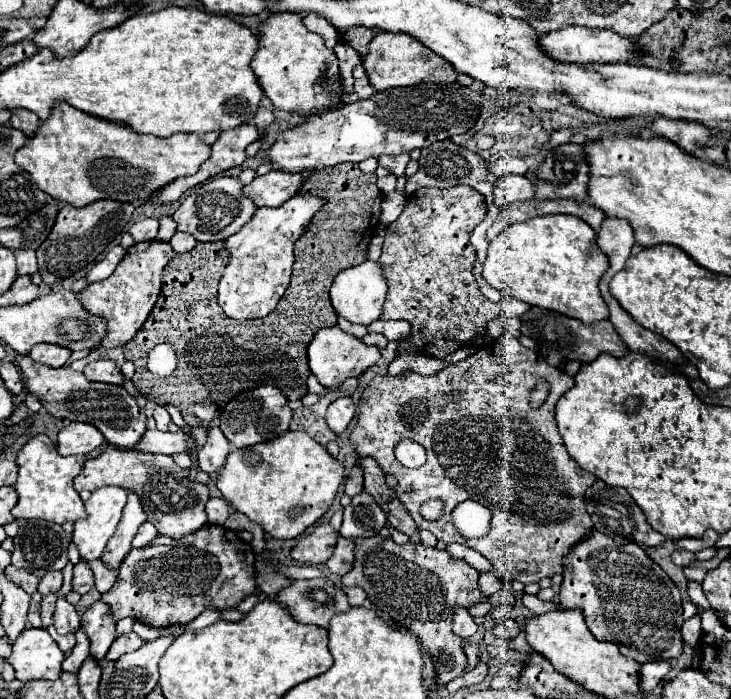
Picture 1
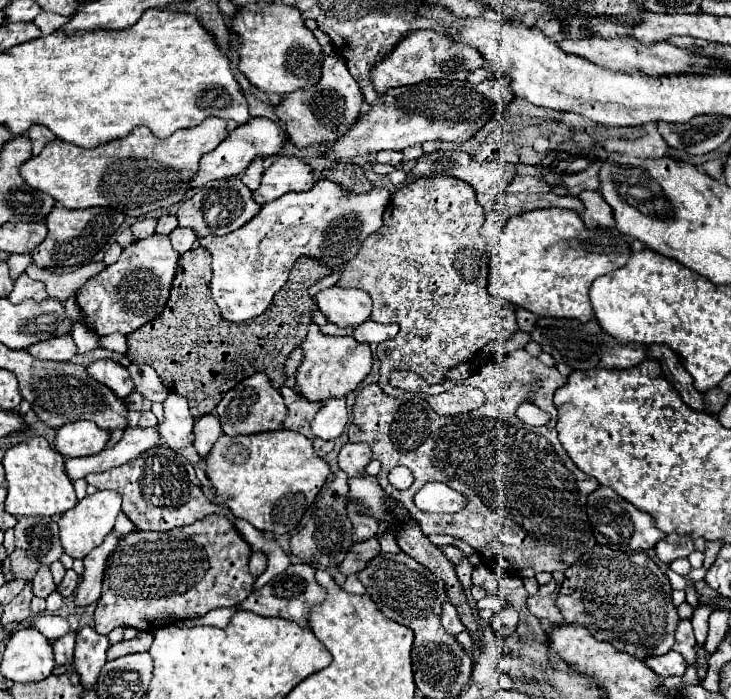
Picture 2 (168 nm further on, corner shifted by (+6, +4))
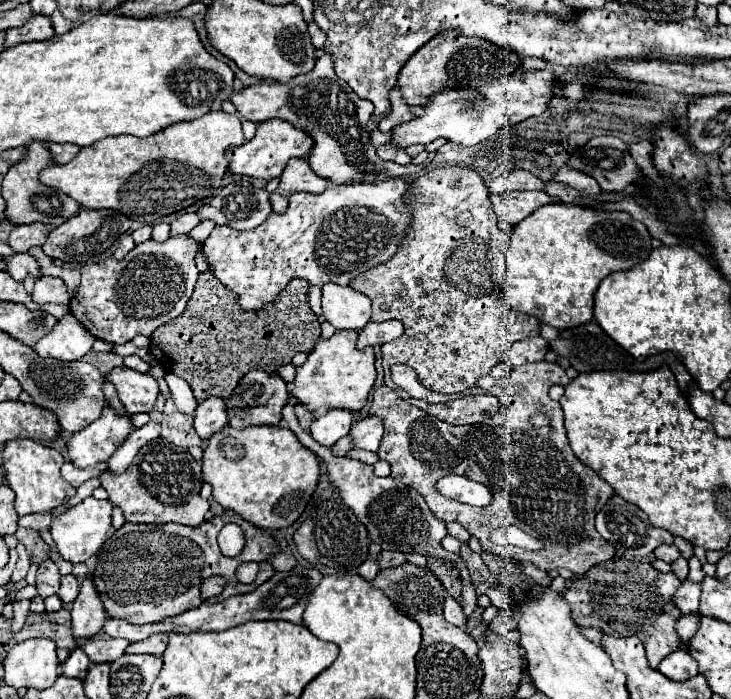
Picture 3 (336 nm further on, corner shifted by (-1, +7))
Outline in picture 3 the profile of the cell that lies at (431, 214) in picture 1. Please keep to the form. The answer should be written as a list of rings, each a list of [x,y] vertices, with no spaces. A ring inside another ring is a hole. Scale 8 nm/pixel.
[[[444,166],[416,178],[404,194],[404,202],[412,212],[408,232],[404,234],[396,254],[368,272],[356,276],[350,286],[364,292],[372,300],[373,322],[399,320],[404,324],[404,334],[398,340],[382,344],[384,382],[394,388],[390,380],[390,366],[408,364],[418,372],[420,382],[444,394],[458,394],[472,388],[480,376],[486,376],[490,368],[500,362],[502,354],[516,340],[526,340],[540,334],[540,322],[532,316],[524,316],[500,302],[500,282],[506,274],[506,254],[502,252],[508,234],[496,226],[496,214],[492,210],[484,180],[470,168]]]

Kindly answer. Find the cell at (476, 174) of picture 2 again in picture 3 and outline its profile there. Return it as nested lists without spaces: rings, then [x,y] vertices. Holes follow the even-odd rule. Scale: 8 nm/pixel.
[[[520,168],[510,170],[502,174],[498,180],[488,182],[490,194],[506,194],[512,190],[540,190],[540,186],[545,186],[545,184],[538,176]]]

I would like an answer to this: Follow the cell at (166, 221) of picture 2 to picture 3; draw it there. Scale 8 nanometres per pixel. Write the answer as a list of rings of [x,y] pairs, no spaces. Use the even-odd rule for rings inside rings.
[[[188,212],[178,214],[178,218],[170,224],[170,234],[172,234],[172,236],[188,234],[188,230],[190,230],[190,228],[194,228],[198,222],[200,222],[200,220],[198,220],[198,216],[196,216],[196,214],[188,214]]]

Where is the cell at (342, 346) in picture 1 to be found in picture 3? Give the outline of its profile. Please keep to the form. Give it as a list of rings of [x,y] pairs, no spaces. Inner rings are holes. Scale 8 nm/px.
[[[356,330],[334,332],[334,336],[328,340],[320,336],[306,364],[296,368],[296,380],[290,386],[290,394],[296,396],[300,404],[304,404],[312,412],[324,410],[324,408],[346,408],[356,412],[364,408],[366,398],[376,380],[374,350],[372,346],[358,350],[356,340],[358,340]]]

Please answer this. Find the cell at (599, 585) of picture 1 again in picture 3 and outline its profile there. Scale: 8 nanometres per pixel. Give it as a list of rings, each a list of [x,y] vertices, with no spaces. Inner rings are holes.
[[[610,558],[606,562],[592,566],[582,578],[572,580],[570,588],[564,592],[564,600],[570,604],[572,618],[578,626],[590,626],[590,628],[596,628],[596,630],[610,634],[614,638],[638,636],[646,648],[646,656],[648,656],[650,666],[656,668],[668,652],[674,652],[674,648],[680,646],[680,638],[674,630],[676,620],[680,616],[680,612],[674,606],[674,592],[678,586],[680,586],[680,580],[674,576],[674,572],[664,574],[664,572],[656,570],[650,562]]]

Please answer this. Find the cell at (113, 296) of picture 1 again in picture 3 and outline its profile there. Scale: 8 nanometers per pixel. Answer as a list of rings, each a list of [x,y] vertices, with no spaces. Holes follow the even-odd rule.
[[[170,236],[166,242],[146,240],[136,244],[134,250],[124,260],[102,260],[92,266],[82,268],[82,284],[74,298],[70,300],[70,312],[78,318],[84,328],[88,328],[96,338],[108,340],[112,344],[124,344],[138,334],[150,336],[158,326],[170,322],[172,318],[180,316],[186,308],[186,302],[194,290],[198,268],[194,264],[194,256],[200,250],[198,242],[192,242],[188,236]]]

